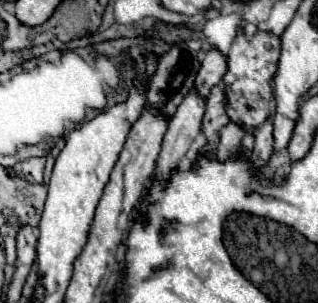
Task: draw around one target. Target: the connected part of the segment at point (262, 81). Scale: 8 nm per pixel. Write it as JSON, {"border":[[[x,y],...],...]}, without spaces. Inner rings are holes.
{"border":[[[256,31],[252,37],[246,33],[238,33],[228,51],[228,73],[224,75],[224,91],[228,97],[226,111],[234,123],[240,123],[244,129],[256,129],[270,115],[268,99],[270,99],[270,81],[276,73],[280,57],[280,37],[266,31]]]}

